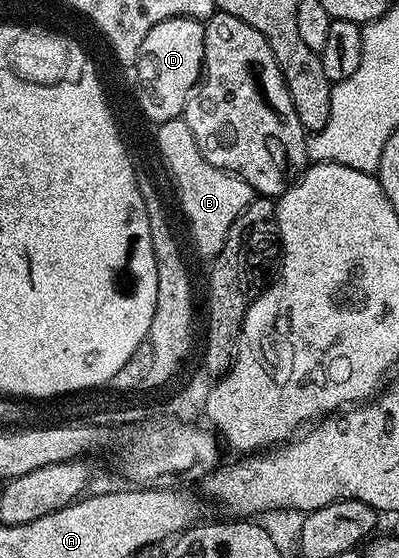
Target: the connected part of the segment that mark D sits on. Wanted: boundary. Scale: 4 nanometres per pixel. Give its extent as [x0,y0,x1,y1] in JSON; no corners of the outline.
[136,16,204,125]

